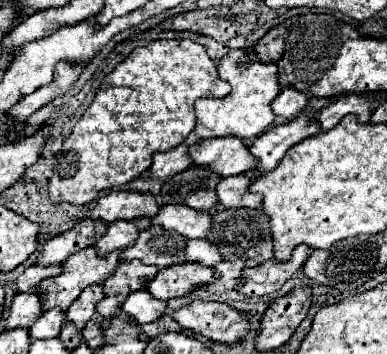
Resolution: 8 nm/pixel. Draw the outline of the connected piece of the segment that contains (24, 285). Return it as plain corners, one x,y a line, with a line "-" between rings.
30,266
30,268
26,268
26,272
16,280
18,292
28,292
28,290
34,288
42,278
56,276
56,272
60,272
60,266

